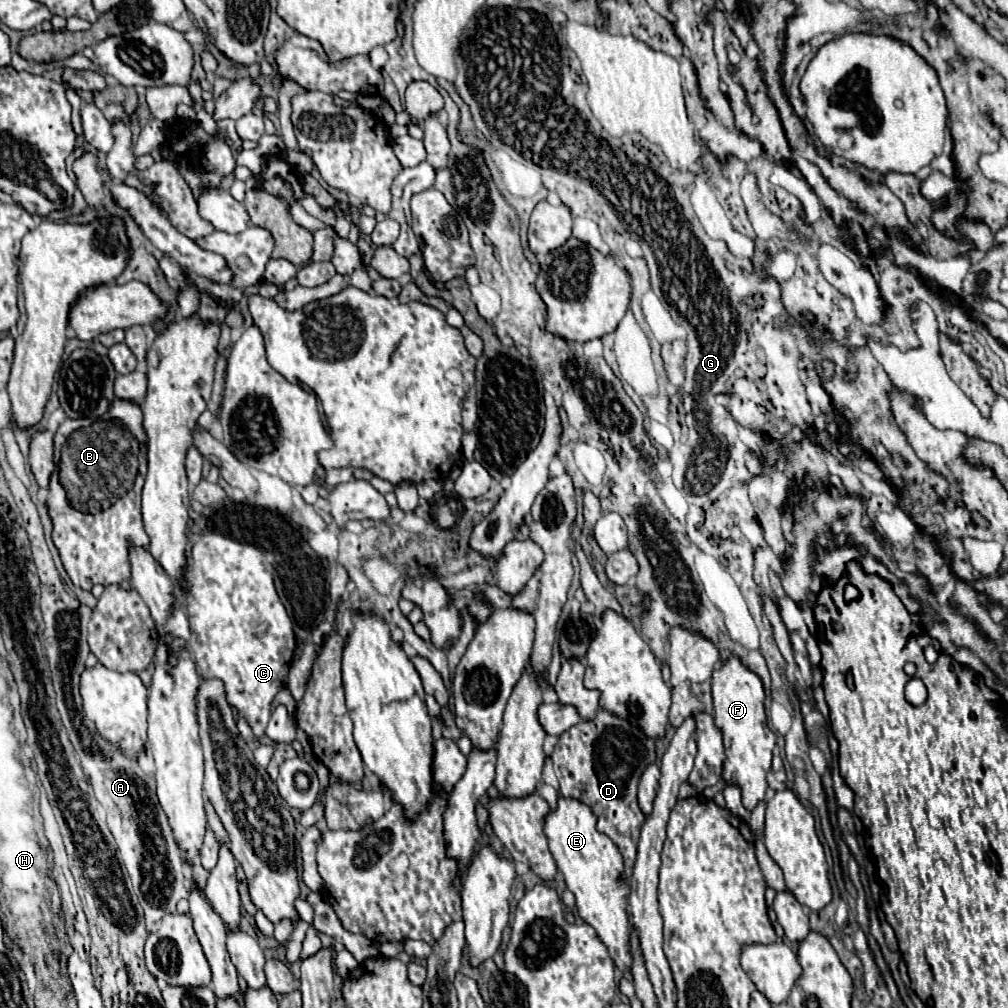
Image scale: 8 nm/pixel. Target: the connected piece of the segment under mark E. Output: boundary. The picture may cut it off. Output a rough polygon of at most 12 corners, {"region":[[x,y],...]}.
{"region":[[563,795],[545,817],[553,859],[627,973],[629,885],[617,845],[585,803]]}

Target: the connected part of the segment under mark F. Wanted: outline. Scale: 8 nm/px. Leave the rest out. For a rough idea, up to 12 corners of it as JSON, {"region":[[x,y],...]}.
{"region":[[731,655],[711,675],[727,783],[765,799],[775,733],[761,677]]}

